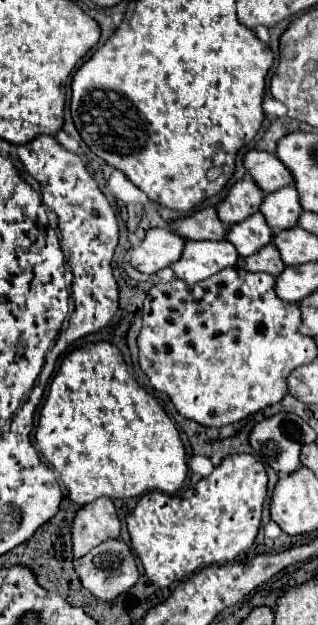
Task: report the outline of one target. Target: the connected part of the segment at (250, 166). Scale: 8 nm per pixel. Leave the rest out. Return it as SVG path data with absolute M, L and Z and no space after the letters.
M250 150L244 154L244 166L254 178L254 182L266 192L276 192L284 186L294 186L292 172L280 164L280 160L270 152Z

